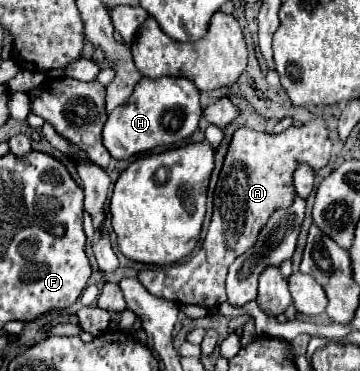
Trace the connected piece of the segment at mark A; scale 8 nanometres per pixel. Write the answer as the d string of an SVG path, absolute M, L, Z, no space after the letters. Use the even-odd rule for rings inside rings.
M320 119L290 127L278 135L238 127L218 177L214 191L214 215L200 250L182 265L140 271L138 281L152 295L174 303L200 305L204 309L220 307L228 299L224 283L230 263L254 245L260 229L278 207L288 207L292 203L296 195L292 183L294 167L298 163L308 163L314 167L314 171L320 171L328 163L330 147L332 143L328 139L328 129Z

